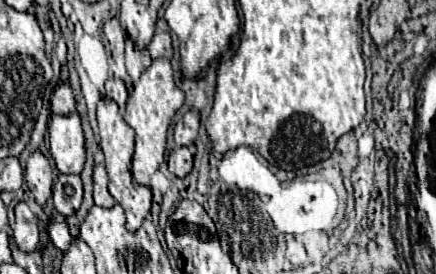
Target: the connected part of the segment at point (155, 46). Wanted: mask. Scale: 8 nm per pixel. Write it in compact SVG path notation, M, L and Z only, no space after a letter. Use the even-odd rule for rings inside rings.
M157 32L149 44L149 54L151 58L171 58L173 56L171 36L167 32Z

